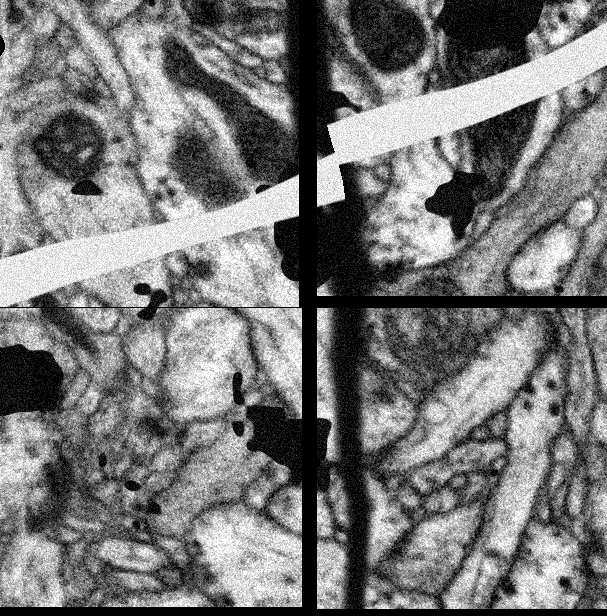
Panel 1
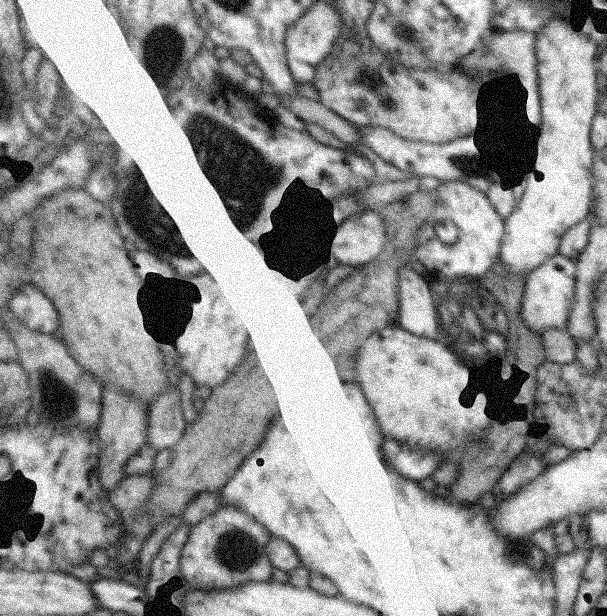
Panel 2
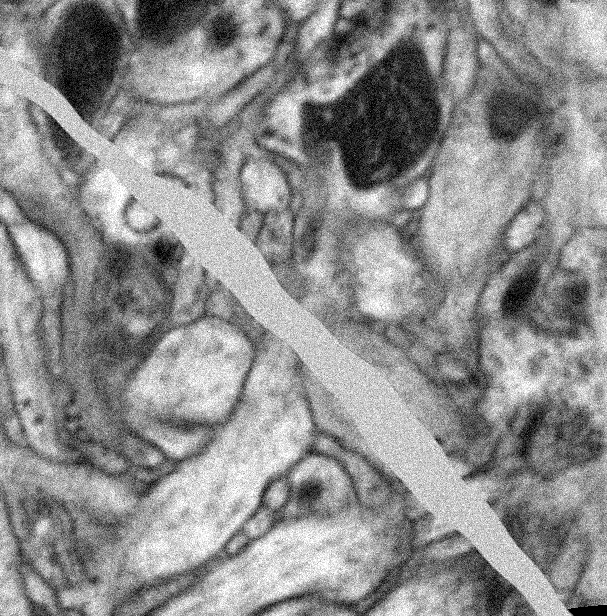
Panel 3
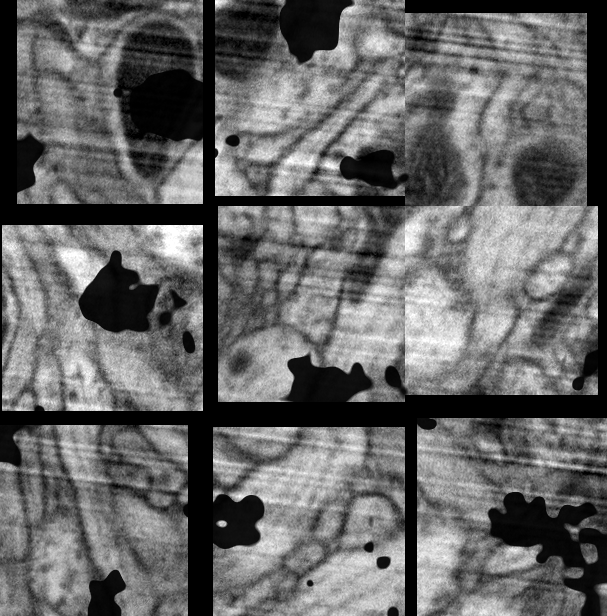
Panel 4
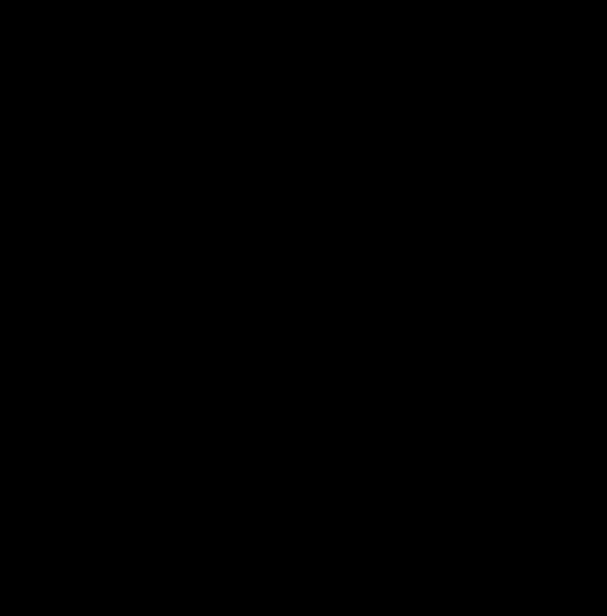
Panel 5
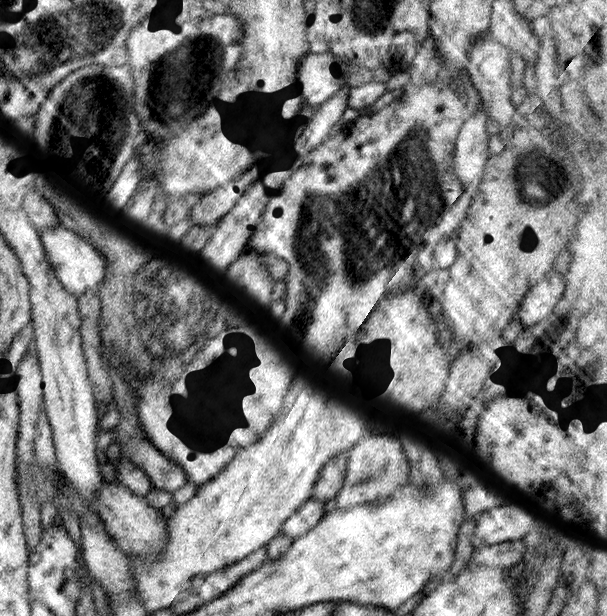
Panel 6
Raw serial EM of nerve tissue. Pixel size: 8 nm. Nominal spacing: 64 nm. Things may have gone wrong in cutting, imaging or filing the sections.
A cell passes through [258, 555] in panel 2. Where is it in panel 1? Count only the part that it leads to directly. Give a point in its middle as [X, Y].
[291, 506]

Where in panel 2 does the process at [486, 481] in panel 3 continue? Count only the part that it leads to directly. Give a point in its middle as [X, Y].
[118, 595]

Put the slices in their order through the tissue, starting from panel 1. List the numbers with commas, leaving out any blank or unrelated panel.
1, 4, 6, 3, 2

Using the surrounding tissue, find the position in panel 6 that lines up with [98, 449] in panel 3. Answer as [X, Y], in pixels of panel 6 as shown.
[125, 467]

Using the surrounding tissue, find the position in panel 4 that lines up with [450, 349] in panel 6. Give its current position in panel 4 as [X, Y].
[467, 313]

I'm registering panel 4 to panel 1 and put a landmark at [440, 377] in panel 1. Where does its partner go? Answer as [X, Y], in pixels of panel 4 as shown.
[175, 370]

